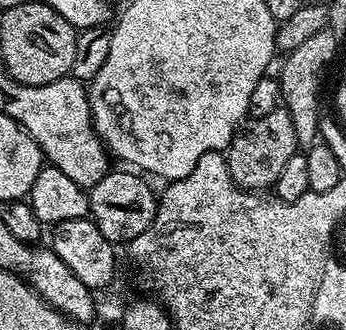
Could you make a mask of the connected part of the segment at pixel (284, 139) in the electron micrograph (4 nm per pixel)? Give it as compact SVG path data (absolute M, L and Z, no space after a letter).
M283 109L266 113L266 117L258 117L245 122L226 148L230 177L243 191L257 193L264 193L275 188L278 176L282 174L282 169L286 166L286 161L290 161L290 157L294 157L297 153L294 121L290 113Z

